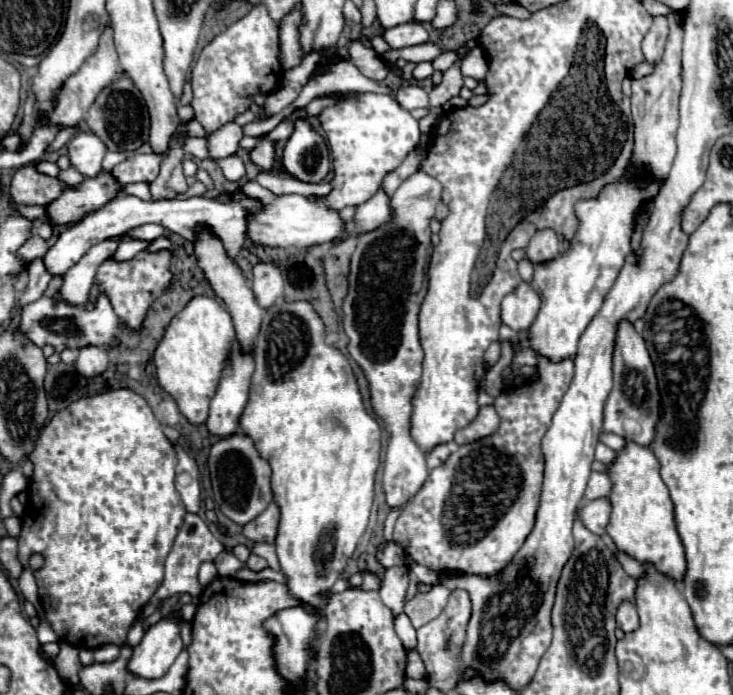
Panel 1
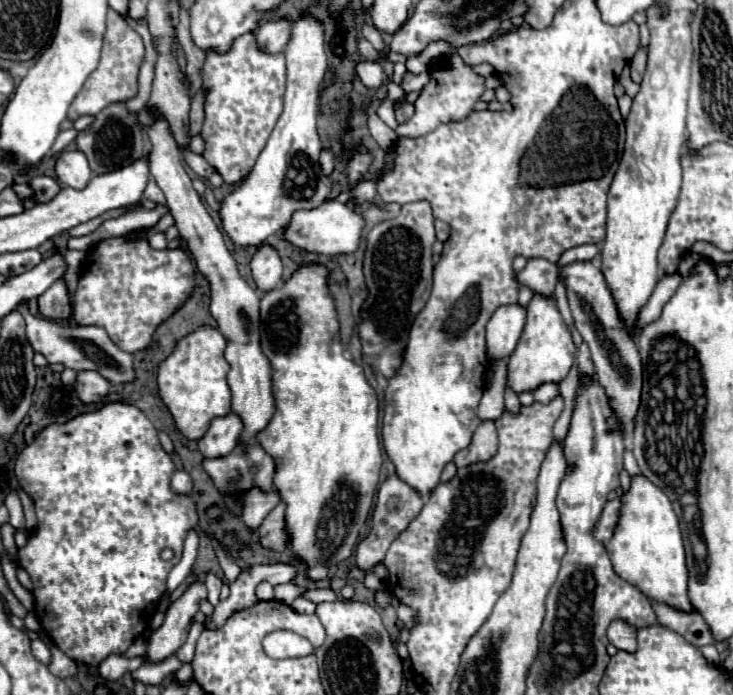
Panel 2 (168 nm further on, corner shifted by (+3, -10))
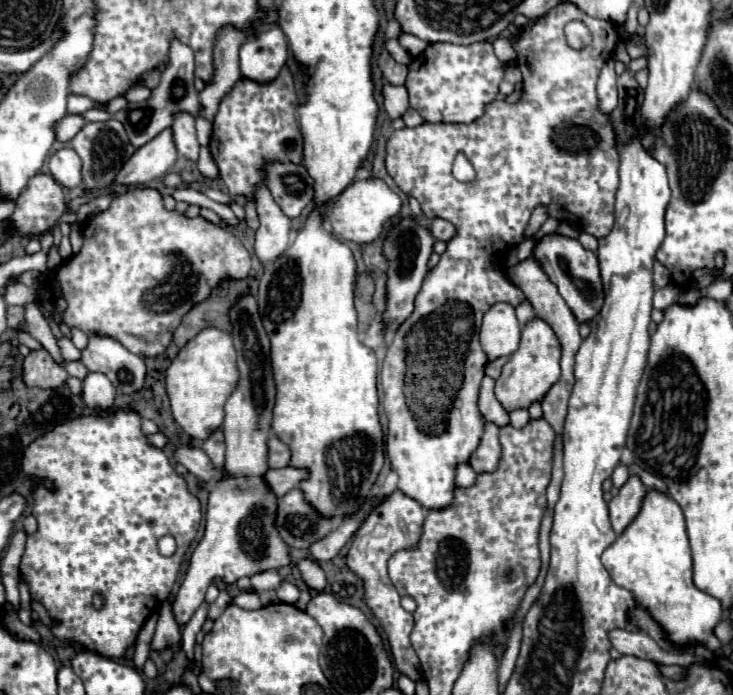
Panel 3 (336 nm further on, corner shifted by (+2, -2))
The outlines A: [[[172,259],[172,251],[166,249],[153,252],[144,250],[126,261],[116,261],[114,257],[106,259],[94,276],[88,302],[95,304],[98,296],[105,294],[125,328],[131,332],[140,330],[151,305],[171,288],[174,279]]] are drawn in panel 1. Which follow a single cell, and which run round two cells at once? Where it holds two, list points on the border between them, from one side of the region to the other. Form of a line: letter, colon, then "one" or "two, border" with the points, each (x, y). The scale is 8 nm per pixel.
A: one

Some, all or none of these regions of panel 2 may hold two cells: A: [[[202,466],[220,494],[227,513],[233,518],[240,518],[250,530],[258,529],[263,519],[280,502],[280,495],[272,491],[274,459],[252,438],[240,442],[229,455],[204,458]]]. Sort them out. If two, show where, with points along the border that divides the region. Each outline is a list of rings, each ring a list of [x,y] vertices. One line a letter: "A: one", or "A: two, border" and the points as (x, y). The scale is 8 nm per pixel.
A: two, border (271, 490), (264, 492), (257, 488), (251, 489), (243, 500), (241, 518)

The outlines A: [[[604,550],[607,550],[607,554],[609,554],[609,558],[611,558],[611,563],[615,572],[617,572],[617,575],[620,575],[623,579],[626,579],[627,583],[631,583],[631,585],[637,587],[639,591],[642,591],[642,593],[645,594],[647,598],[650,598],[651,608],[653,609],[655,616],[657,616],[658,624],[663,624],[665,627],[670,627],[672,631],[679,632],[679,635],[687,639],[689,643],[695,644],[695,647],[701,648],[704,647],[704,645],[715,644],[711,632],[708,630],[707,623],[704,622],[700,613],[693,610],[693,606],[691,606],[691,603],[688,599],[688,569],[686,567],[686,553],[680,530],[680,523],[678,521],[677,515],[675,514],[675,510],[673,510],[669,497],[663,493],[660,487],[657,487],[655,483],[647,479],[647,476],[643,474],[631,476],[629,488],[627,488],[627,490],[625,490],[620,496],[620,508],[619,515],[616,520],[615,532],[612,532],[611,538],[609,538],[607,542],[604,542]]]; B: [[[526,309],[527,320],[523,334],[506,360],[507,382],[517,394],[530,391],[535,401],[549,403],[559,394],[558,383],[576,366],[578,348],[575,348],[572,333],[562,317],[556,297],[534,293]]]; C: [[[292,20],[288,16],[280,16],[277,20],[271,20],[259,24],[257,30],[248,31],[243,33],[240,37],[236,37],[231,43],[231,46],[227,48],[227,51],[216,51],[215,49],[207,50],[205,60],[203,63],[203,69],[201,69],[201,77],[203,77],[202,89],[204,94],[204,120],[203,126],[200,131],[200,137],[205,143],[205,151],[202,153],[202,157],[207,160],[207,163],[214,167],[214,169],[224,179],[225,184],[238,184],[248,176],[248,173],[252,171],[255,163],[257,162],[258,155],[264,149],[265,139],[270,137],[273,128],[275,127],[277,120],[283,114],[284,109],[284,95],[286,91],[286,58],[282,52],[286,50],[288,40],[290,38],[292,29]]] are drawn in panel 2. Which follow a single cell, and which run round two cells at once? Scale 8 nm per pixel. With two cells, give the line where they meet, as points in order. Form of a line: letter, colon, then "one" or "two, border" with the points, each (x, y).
A: two, border (650, 600), (658, 600), (682, 610), (692, 610)
B: two, border (557, 384), (547, 381), (542, 382), (532, 392)
C: two, border (256, 30), (256, 42), (260, 47), (271, 52), (281, 52)

